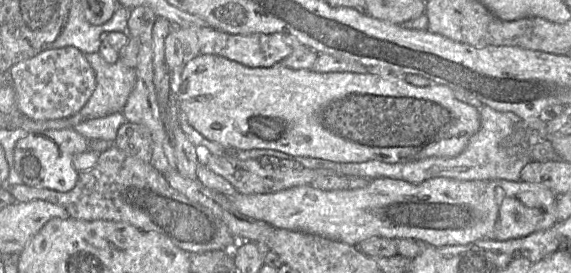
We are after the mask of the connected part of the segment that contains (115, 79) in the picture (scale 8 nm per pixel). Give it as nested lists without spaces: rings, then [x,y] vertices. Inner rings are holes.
[[[99,52],[87,53],[85,54],[85,58],[95,71],[96,76],[96,88],[86,105],[78,113],[68,118],[62,118],[62,120],[57,119],[57,121],[53,121],[56,119],[52,119],[49,120],[51,122],[42,122],[42,120],[26,119],[22,123],[21,129],[30,133],[35,131],[73,128],[80,122],[106,117],[123,110],[136,84],[136,69],[126,66],[120,58],[115,63],[109,63],[99,54]]]

